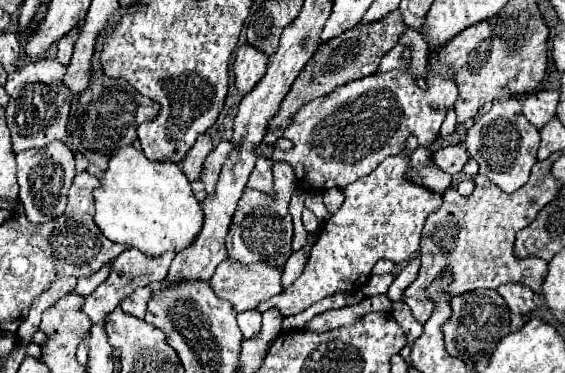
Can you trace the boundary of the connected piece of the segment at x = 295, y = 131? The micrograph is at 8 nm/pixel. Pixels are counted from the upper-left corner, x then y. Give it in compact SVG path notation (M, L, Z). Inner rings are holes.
M406 46L402 52L404 68L390 72L374 72L362 80L352 80L338 86L328 96L316 98L302 106L294 116L294 122L286 130L270 132L264 136L264 144L276 144L280 136L294 142L294 150L282 152L276 148L272 160L258 158L248 178L248 188L272 194L272 164L284 160L294 166L298 176L298 188L304 192L324 192L328 188L344 188L350 182L370 174L378 164L402 150L406 138L414 134L420 146L428 146L436 140L446 112L454 108L458 100L458 84L454 76L444 76L426 64L426 88L420 88L412 76L412 48Z

